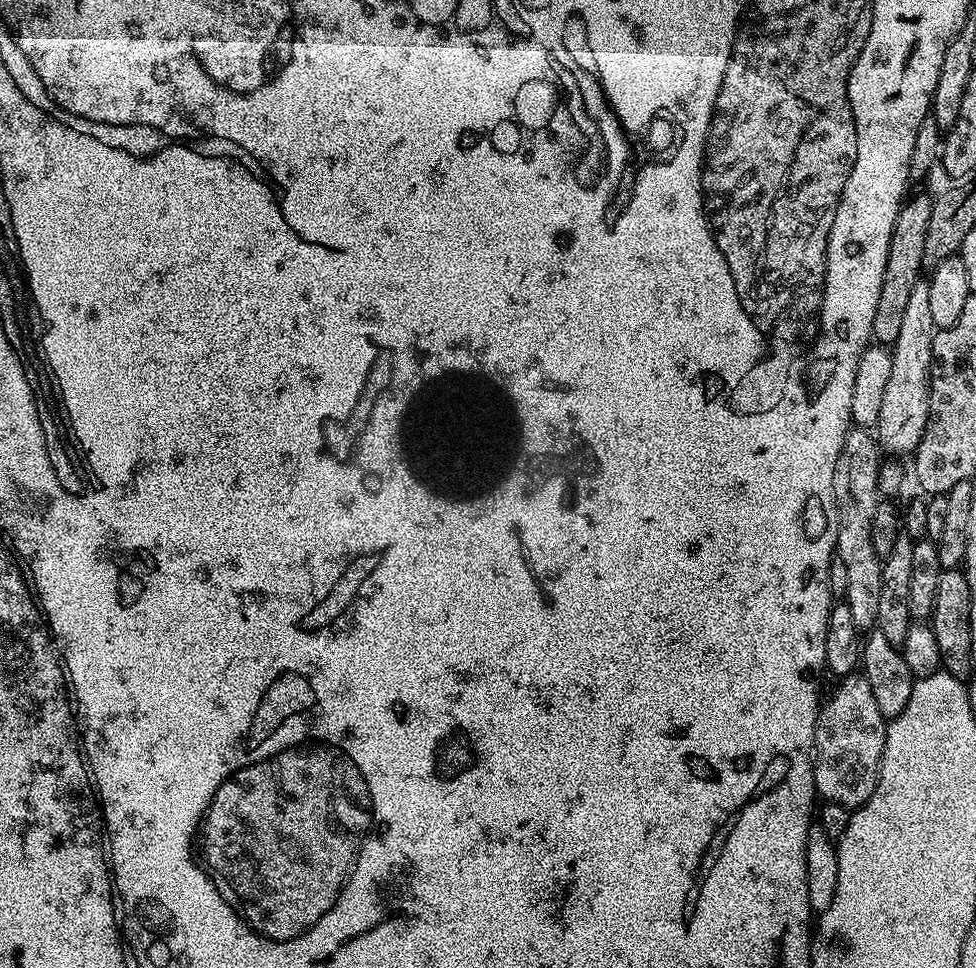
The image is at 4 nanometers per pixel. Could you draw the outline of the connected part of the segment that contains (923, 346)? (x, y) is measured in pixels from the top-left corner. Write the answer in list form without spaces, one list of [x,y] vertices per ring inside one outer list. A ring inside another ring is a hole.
[[[927,279],[916,281],[910,290],[909,304],[902,317],[901,332],[891,347],[891,368],[882,398],[881,413],[876,423],[877,443],[883,453],[915,453],[925,432],[929,416],[929,374],[932,372],[933,338],[936,329],[931,317],[930,290]]]

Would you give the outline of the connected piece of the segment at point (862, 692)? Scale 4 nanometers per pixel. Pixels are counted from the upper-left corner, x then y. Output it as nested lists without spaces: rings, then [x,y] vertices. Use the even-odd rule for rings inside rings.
[[[862,674],[843,677],[837,684],[840,685],[833,690],[832,697],[829,700],[827,697],[816,713],[812,777],[821,801],[855,810],[868,801],[870,794],[874,794],[874,786],[878,786],[886,717],[878,710],[870,682]]]

